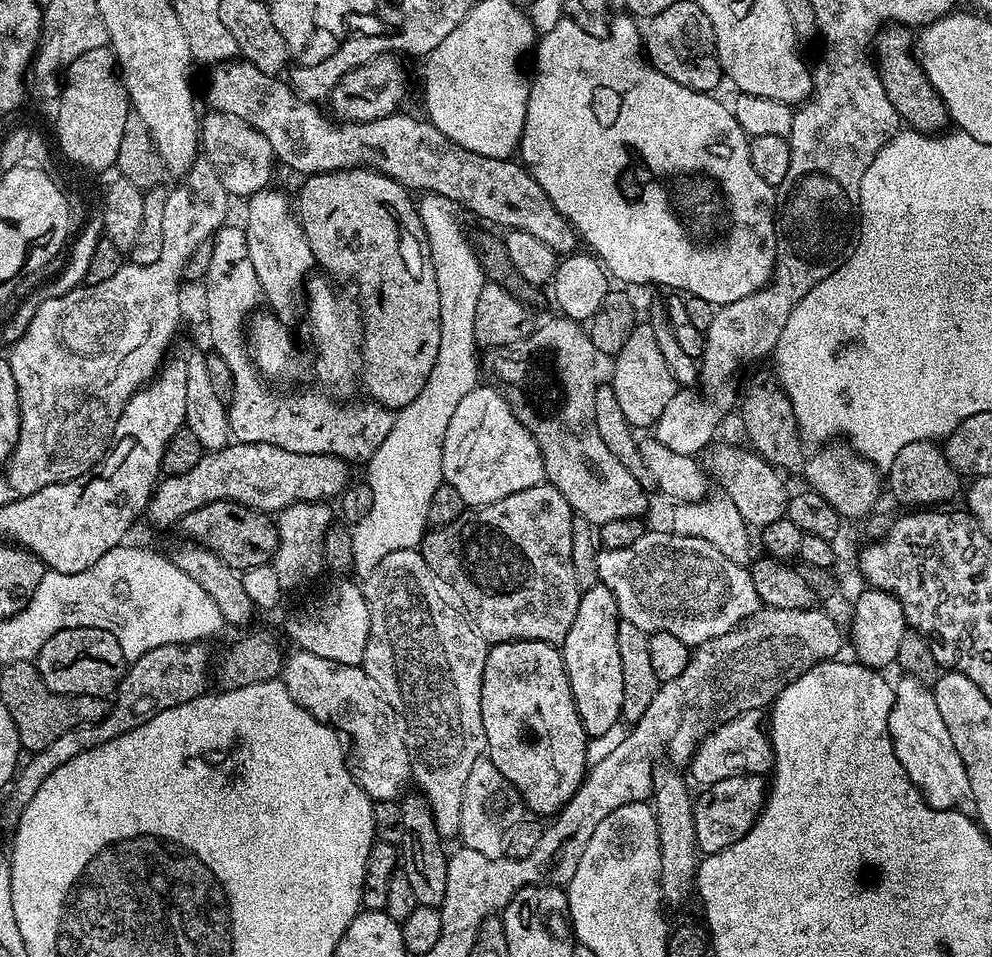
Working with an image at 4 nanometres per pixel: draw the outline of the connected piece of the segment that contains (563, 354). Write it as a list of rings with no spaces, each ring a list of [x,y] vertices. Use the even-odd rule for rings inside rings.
[[[557,315],[557,320],[548,320],[544,325],[533,327],[531,334],[522,342],[516,342],[505,348],[494,348],[487,353],[488,364],[492,367],[492,372],[505,384],[508,403],[512,405],[512,411],[515,412],[517,418],[524,426],[528,428],[528,432],[535,438],[540,447],[540,453],[544,459],[544,474],[547,483],[553,484],[555,488],[566,498],[566,502],[570,502],[573,513],[589,520],[593,526],[599,526],[606,522],[614,522],[614,518],[640,518],[645,514],[648,508],[649,493],[638,482],[638,478],[634,478],[634,474],[630,474],[630,470],[626,470],[626,466],[622,466],[622,462],[618,462],[618,458],[614,458],[614,454],[610,454],[606,442],[602,442],[602,438],[598,435],[598,422],[594,422],[594,394],[598,387],[598,379],[596,380],[596,360],[598,361],[598,353],[596,347],[592,345],[592,339],[589,338],[583,323],[568,319],[567,316]]]

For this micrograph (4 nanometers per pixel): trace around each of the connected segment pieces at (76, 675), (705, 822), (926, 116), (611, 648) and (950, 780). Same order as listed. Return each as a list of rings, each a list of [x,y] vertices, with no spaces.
[[[63,628],[58,630],[58,634],[54,634],[54,638],[46,638],[34,663],[42,682],[46,682],[46,686],[50,690],[67,696],[111,697],[126,671],[126,661],[122,654],[122,646],[118,646],[118,638],[114,638],[114,634],[110,634],[110,630],[101,628]]]
[[[747,775],[725,778],[703,789],[701,796],[695,797],[692,805],[694,814],[694,834],[696,847],[704,856],[718,854],[726,846],[734,846],[754,827],[766,799],[766,780],[763,775]]]
[[[885,26],[876,34],[874,41],[874,63],[880,76],[882,86],[899,114],[901,121],[911,131],[940,134],[949,127],[948,111],[934,86],[930,86],[930,78],[926,78],[924,67],[914,52],[914,36],[907,27]]]
[[[598,582],[594,587],[581,591],[578,614],[574,614],[574,626],[570,626],[570,634],[566,634],[562,645],[574,706],[582,718],[584,731],[592,738],[606,735],[622,720],[623,674],[618,650],[620,622],[614,594],[605,584]]]
[[[904,674],[901,677],[900,681],[895,681],[892,689],[894,706],[888,719],[892,749],[898,762],[911,775],[912,784],[932,808],[975,813],[976,803],[970,790],[966,766],[950,738],[950,730],[946,730],[946,722],[942,722],[942,714],[938,714],[938,702],[934,702],[931,687],[913,676]]]

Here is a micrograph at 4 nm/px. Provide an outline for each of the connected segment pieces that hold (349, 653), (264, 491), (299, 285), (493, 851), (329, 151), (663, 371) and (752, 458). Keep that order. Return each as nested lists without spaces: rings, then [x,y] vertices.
[[[336,584],[329,592],[316,596],[288,620],[288,636],[301,652],[318,654],[343,664],[360,664],[370,638],[370,610],[366,606],[363,587]]]
[[[229,442],[216,452],[205,452],[198,466],[186,470],[186,474],[164,476],[152,491],[146,520],[156,528],[168,528],[171,524],[173,527],[179,525],[190,510],[210,506],[210,502],[219,500],[238,502],[269,514],[279,514],[291,504],[328,502],[349,487],[348,469],[350,464],[342,457],[296,454],[266,442]]]
[[[265,190],[247,197],[248,222],[243,225],[251,261],[261,283],[263,299],[271,311],[285,322],[292,322],[296,316],[296,303],[302,300],[302,289],[313,275],[312,251],[304,237],[304,231],[293,205],[280,192]]]
[[[481,758],[474,762],[469,776],[466,778],[466,791],[462,794],[462,826],[460,827],[459,839],[463,847],[470,850],[478,850],[478,854],[486,854],[486,858],[498,859],[499,856],[505,855],[506,845],[508,842],[508,831],[514,826],[518,826],[520,820],[525,819],[526,805],[524,800],[518,794],[518,790],[494,766],[494,762],[487,758]]]
[[[243,58],[215,65],[208,76],[208,104],[213,113],[232,116],[243,124],[254,126],[270,142],[273,157],[280,160],[288,168],[301,172],[301,177],[317,176],[323,172],[337,172],[347,168],[372,168],[375,172],[394,178],[403,188],[416,194],[431,194],[450,198],[465,213],[473,212],[492,224],[501,224],[504,230],[526,230],[526,234],[534,234],[546,242],[557,254],[572,254],[577,251],[578,233],[570,221],[550,202],[546,190],[538,186],[538,182],[528,173],[523,163],[509,158],[499,160],[486,154],[474,154],[474,150],[466,150],[458,146],[442,130],[438,130],[427,118],[419,120],[416,116],[397,114],[378,118],[374,122],[341,122],[333,118],[327,111],[320,109],[319,103],[304,100],[296,94],[291,83],[275,76],[268,76],[258,66],[248,63]]]
[[[637,323],[636,328],[626,338],[626,346],[611,361],[612,377],[610,383],[622,409],[626,414],[626,422],[630,422],[633,429],[651,429],[658,422],[662,410],[670,403],[670,398],[678,391],[674,374],[670,374],[670,366],[666,366],[662,358],[662,350],[658,350],[658,338],[654,338],[651,323]]]
[[[719,444],[707,453],[707,471],[713,481],[716,479],[724,487],[721,489],[730,498],[730,502],[738,506],[738,514],[742,514],[749,529],[759,530],[770,526],[770,522],[785,519],[788,515],[790,488],[784,485],[784,480],[780,477],[783,475],[755,450],[749,450],[747,447],[735,448],[732,444]]]

